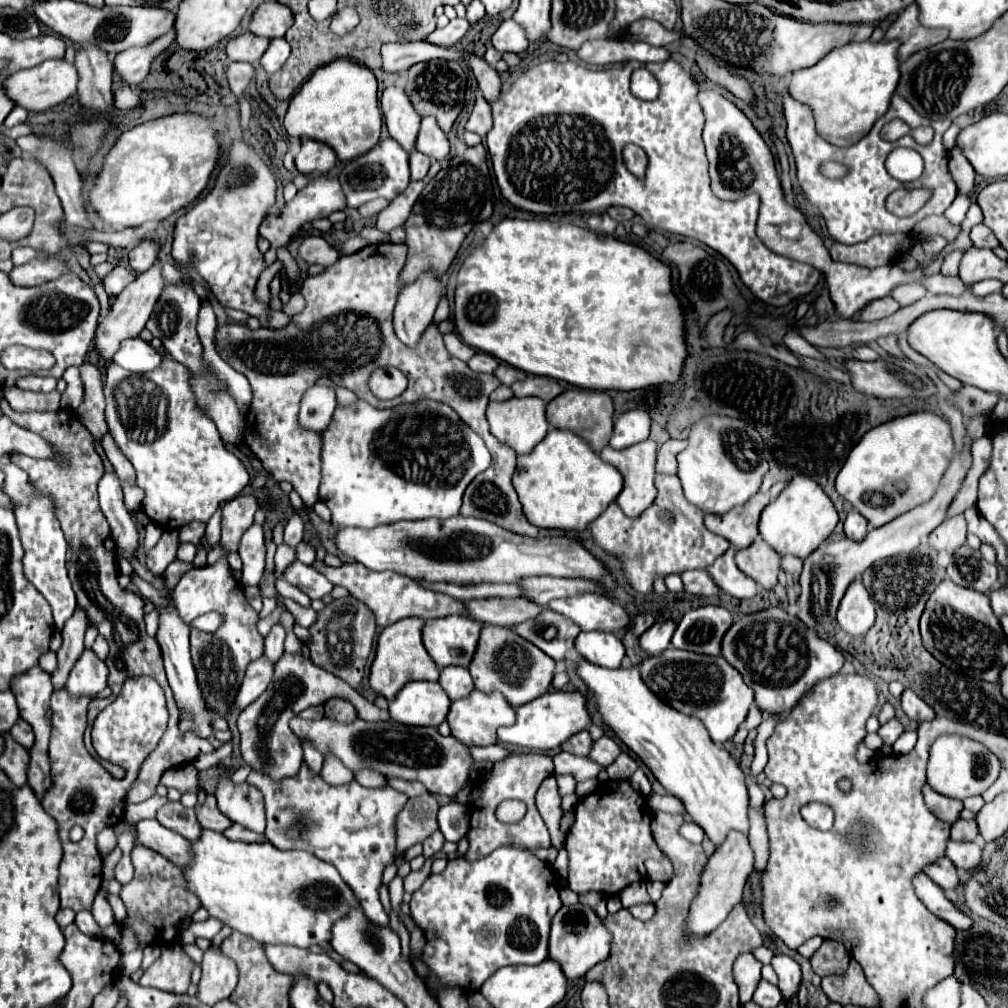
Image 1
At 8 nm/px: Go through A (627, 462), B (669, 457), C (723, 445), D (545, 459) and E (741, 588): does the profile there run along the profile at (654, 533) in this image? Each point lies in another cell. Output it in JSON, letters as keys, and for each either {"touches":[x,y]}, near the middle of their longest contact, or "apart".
{"A":{"touches":[646,508]},"B":{"touches":[666,473]},"C":{"touches":[686,498]},"D":{"touches":[599,515]},"E":{"touches":[717,557]}}

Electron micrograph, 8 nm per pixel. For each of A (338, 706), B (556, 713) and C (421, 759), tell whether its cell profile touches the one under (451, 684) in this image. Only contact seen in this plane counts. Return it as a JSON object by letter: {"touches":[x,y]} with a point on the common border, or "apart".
{"A":"apart","B":"apart","C":"apart"}

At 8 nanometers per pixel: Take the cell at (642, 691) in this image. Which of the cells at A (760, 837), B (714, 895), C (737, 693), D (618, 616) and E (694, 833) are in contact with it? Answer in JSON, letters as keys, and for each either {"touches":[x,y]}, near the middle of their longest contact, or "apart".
{"A":{"touches":[748,821]},"B":{"touches":[730,832]},"C":{"touches":[678,710]},"D":"apart","E":{"touches":[698,825]}}

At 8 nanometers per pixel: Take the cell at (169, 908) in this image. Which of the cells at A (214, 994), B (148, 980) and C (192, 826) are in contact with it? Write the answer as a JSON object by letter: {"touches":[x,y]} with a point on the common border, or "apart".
{"A":"apart","B":{"touches":[169,943]},"C":"apart"}

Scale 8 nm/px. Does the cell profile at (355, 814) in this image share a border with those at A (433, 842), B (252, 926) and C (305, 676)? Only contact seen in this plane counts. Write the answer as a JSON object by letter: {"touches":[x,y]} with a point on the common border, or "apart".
{"A":"apart","B":{"touches":[321,860]},"C":{"touches":[283,777]}}

